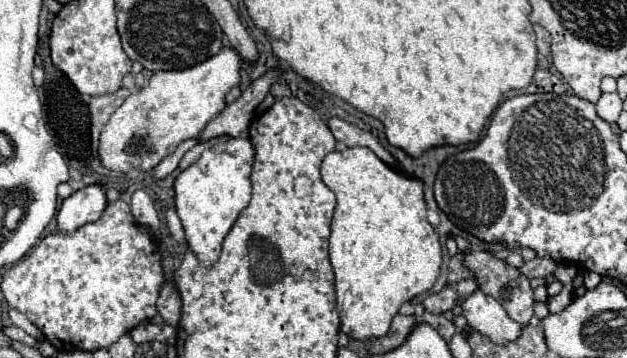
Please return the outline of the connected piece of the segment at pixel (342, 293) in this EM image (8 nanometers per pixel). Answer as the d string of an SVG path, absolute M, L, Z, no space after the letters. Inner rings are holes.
M366 147L328 153L322 161L322 181L334 191L338 201L330 225L330 263L336 275L334 285L340 329L358 341L384 337L398 309L406 301L412 301L432 289L442 265L438 235L426 219L422 181L394 171Z

